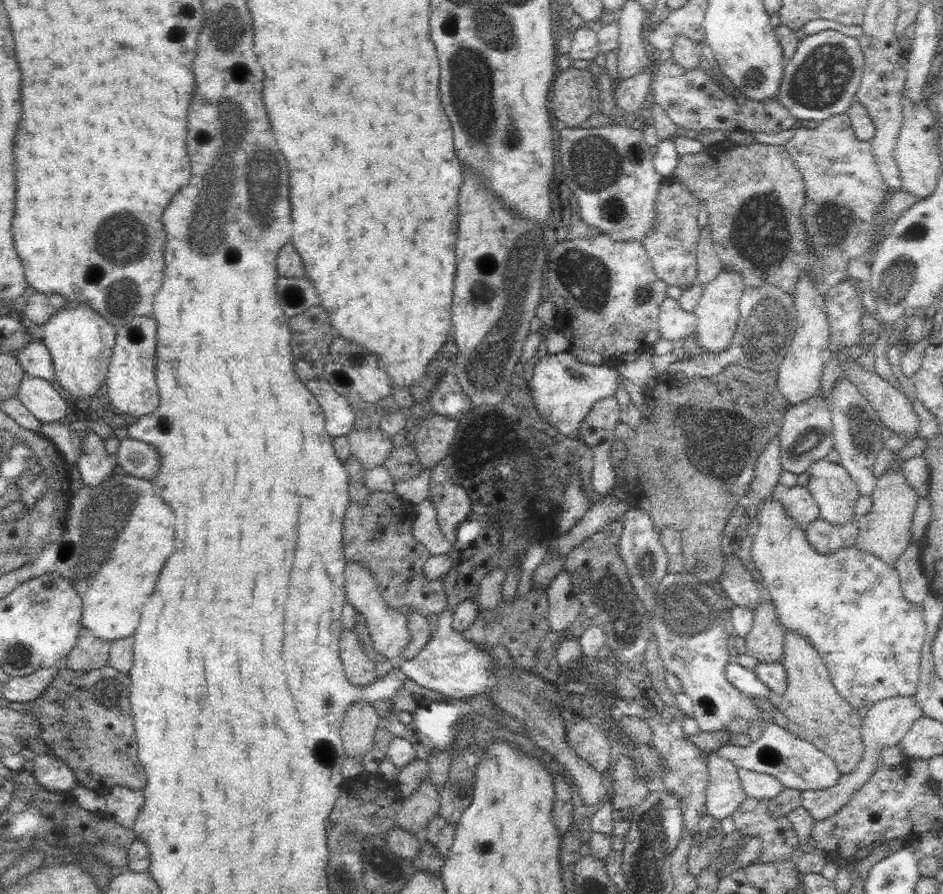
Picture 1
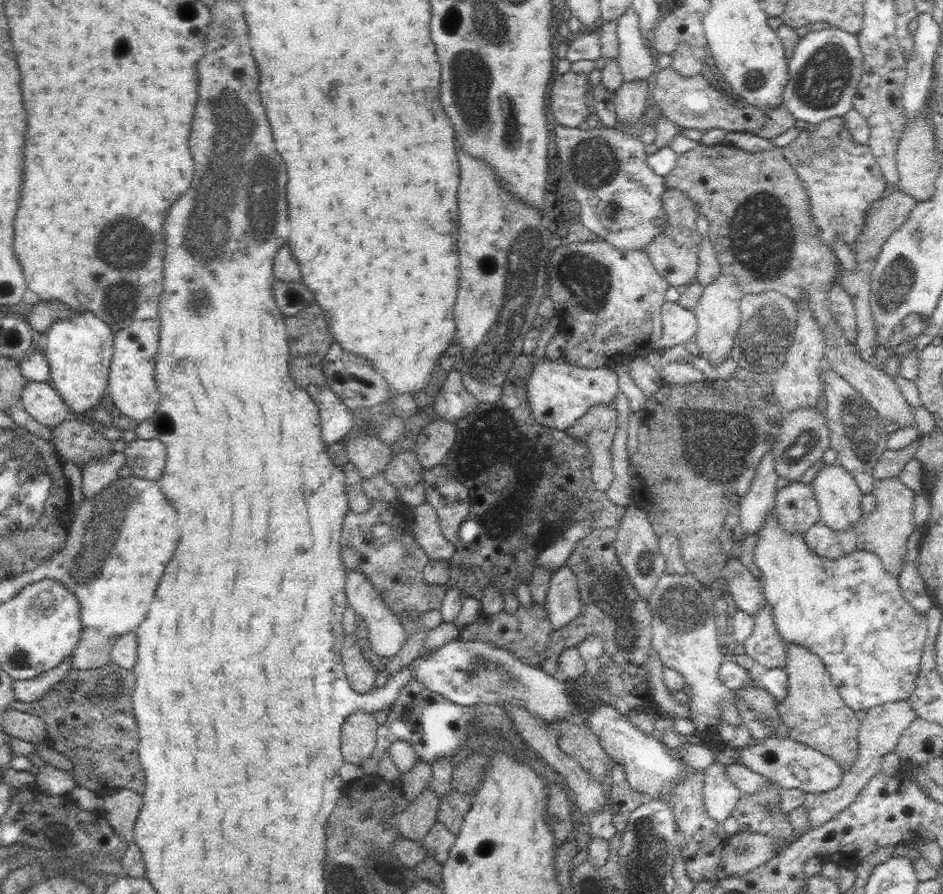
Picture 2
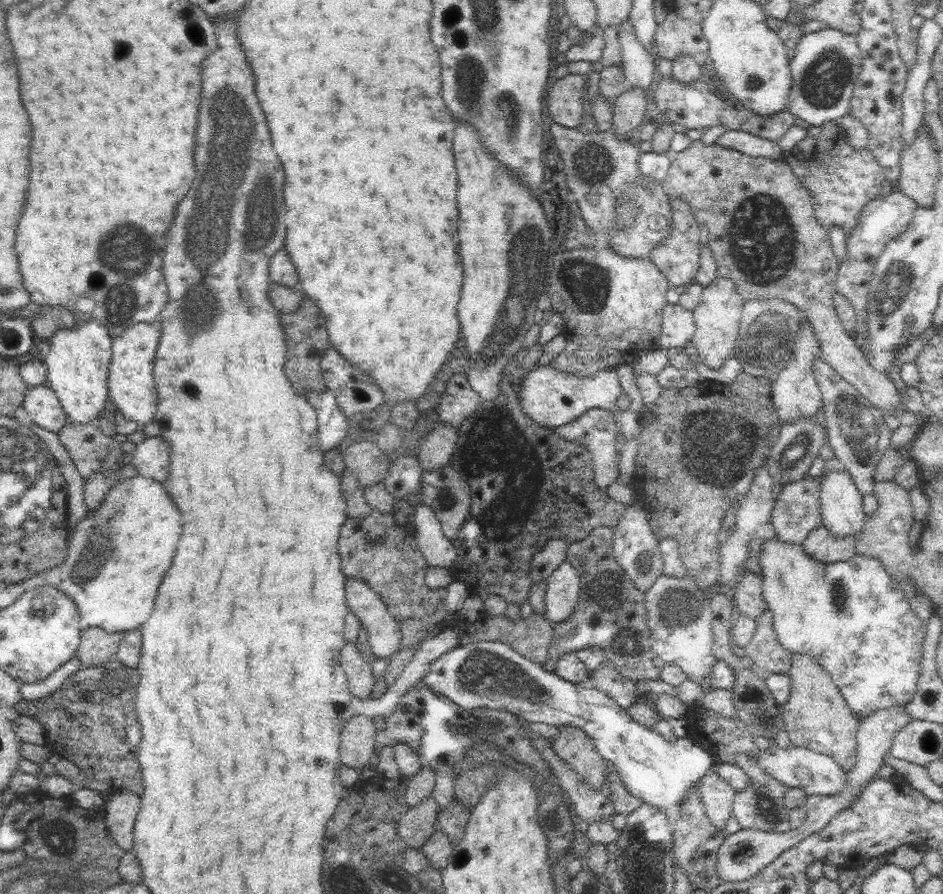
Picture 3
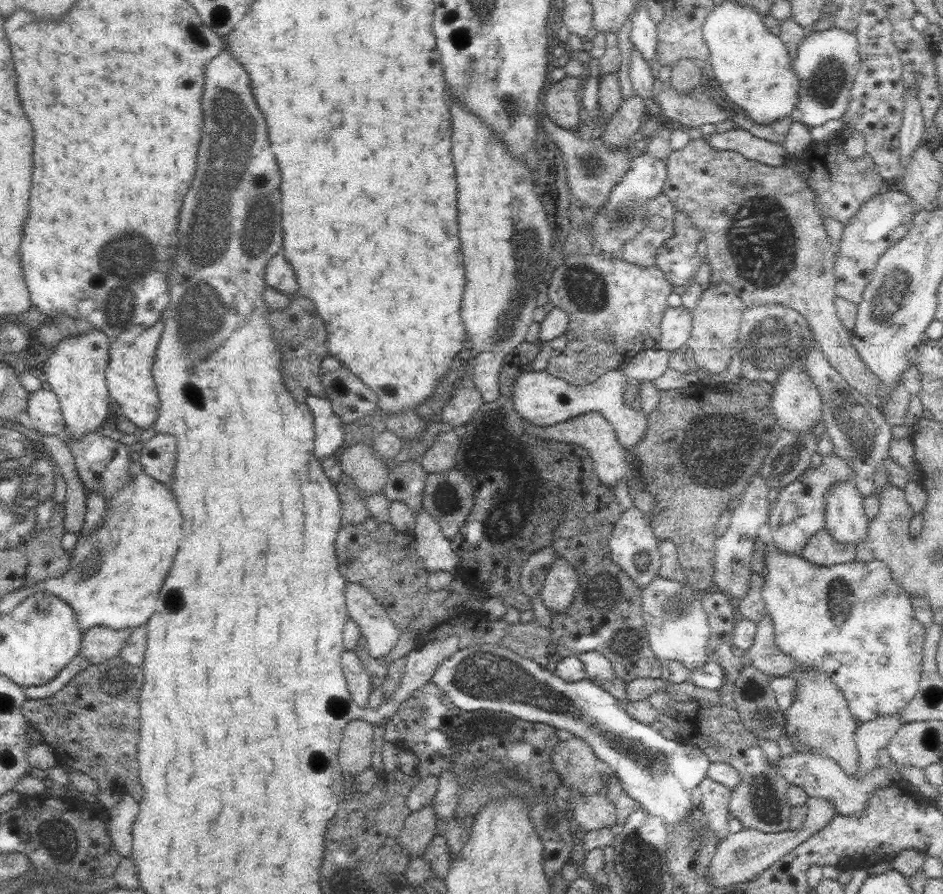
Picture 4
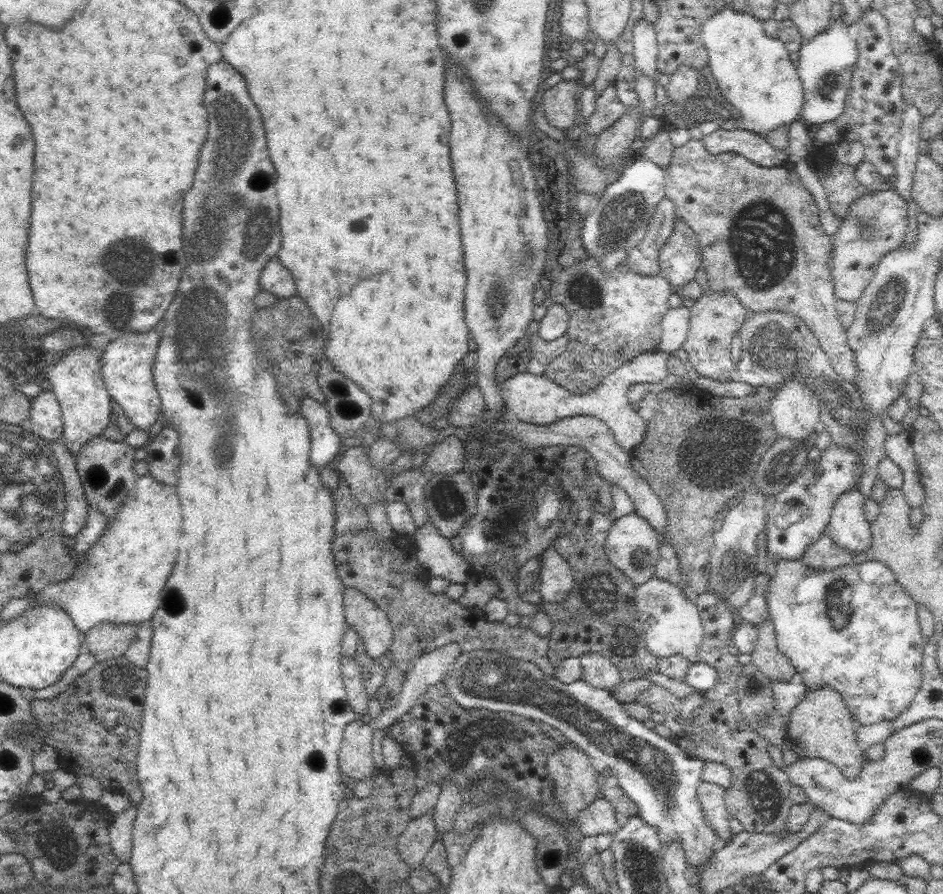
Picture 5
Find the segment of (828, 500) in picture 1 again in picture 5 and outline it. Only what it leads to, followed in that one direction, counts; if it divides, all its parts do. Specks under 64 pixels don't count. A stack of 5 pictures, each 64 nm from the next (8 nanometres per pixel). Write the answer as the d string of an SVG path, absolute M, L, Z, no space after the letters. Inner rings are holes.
M853 488L837 498L831 510L831 520L825 526L825 534L831 536L839 548L847 548L853 556L871 550L873 538L871 524L865 516L863 490Z

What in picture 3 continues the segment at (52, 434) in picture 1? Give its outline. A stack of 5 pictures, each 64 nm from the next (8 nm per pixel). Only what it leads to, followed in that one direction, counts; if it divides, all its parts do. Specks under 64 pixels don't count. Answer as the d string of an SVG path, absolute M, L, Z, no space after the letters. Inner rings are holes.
M67 422L59 432L59 442L63 444L63 448L67 448L71 460L77 466L77 472L81 474L83 480L89 480L91 474L95 472L103 472L103 474L111 474L111 484L119 484L123 480L121 470L127 464L127 456L121 452L119 442L115 442L109 436L103 436L97 424L77 424L77 422Z

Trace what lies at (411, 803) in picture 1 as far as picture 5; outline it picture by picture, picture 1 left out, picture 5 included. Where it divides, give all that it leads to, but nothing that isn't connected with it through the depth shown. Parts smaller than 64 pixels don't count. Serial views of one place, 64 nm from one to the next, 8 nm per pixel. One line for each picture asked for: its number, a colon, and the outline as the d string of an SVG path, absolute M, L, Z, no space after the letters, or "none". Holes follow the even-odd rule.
2: M427 786L415 800L411 800L403 812L397 814L399 834L403 838L409 838L413 842L423 842L427 832L437 822L437 810L439 810L439 798L437 794Z
3: M427 796L419 806L407 808L407 812L397 822L397 836L407 844L407 848L423 848L437 826L439 806L433 796Z
4: M425 806L419 812L411 812L399 832L401 848L411 856L423 856L429 842L437 836L437 816L433 806Z
5: M431 814L407 822L403 834L397 838L397 848L401 860L409 866L409 870L423 866L423 858L437 838L439 832L435 828L435 822L431 820Z

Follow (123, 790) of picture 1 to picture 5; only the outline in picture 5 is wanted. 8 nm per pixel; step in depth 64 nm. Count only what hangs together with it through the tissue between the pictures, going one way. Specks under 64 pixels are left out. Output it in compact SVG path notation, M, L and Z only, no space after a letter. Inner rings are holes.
M133 804L127 812L113 816L109 824L109 844L113 854L123 862L131 860L131 836L133 836L133 820L137 816L137 806Z

